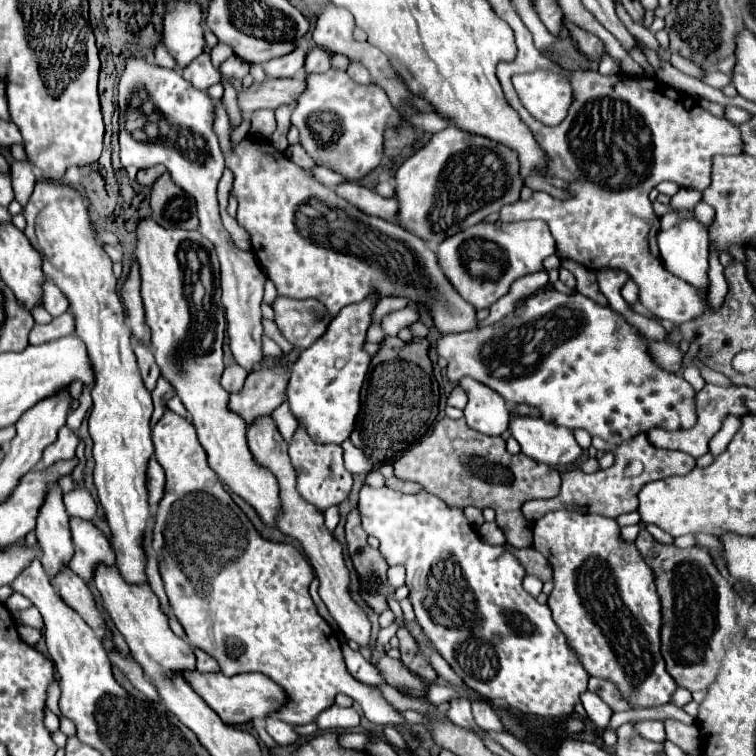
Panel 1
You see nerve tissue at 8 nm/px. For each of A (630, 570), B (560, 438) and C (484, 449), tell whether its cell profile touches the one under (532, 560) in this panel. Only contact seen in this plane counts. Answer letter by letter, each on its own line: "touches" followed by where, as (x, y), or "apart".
A: touches (544, 558)
B: apart
C: touches (517, 547)

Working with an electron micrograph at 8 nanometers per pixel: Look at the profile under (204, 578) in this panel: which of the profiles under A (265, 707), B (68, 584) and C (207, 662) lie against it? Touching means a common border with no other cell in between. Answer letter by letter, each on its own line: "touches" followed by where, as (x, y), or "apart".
A: touches (262, 674)
B: apart
C: touches (211, 655)

